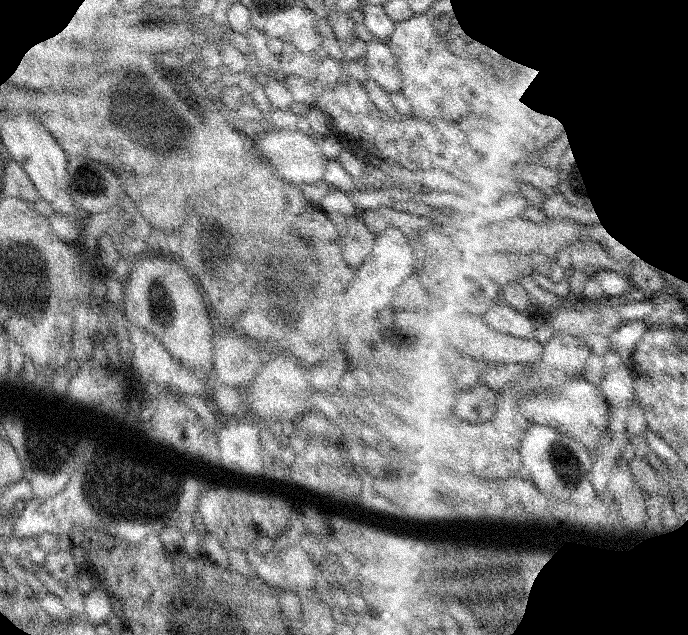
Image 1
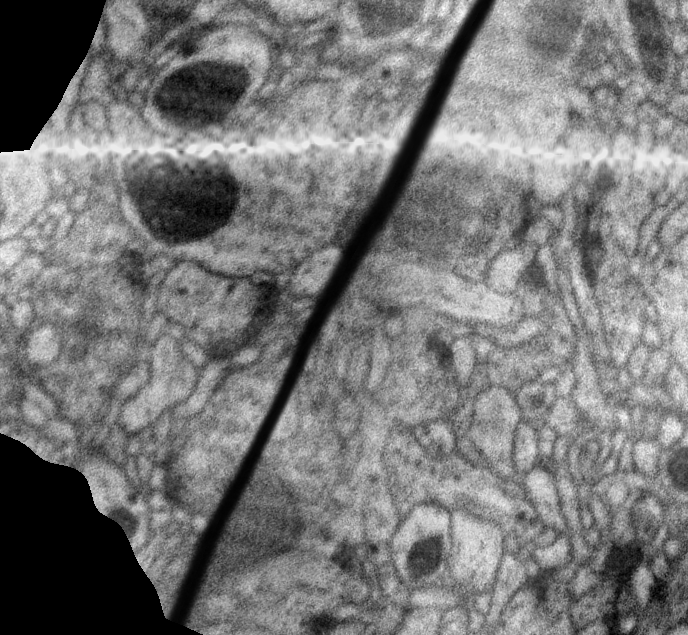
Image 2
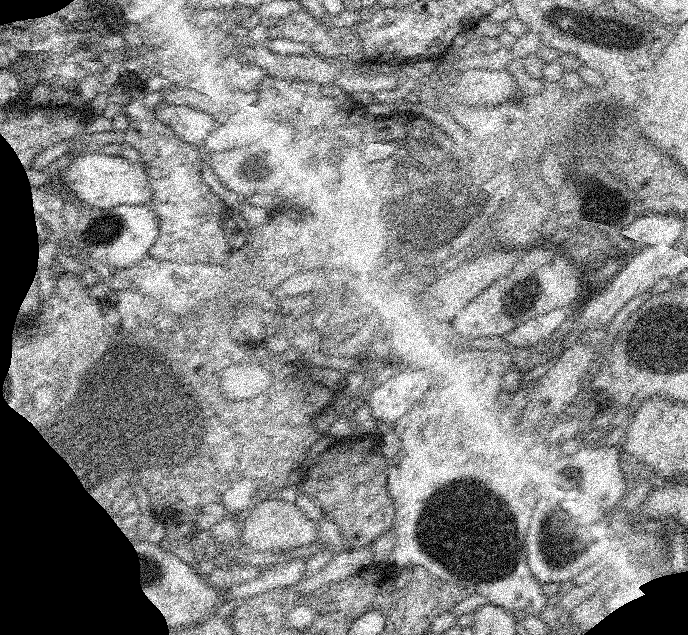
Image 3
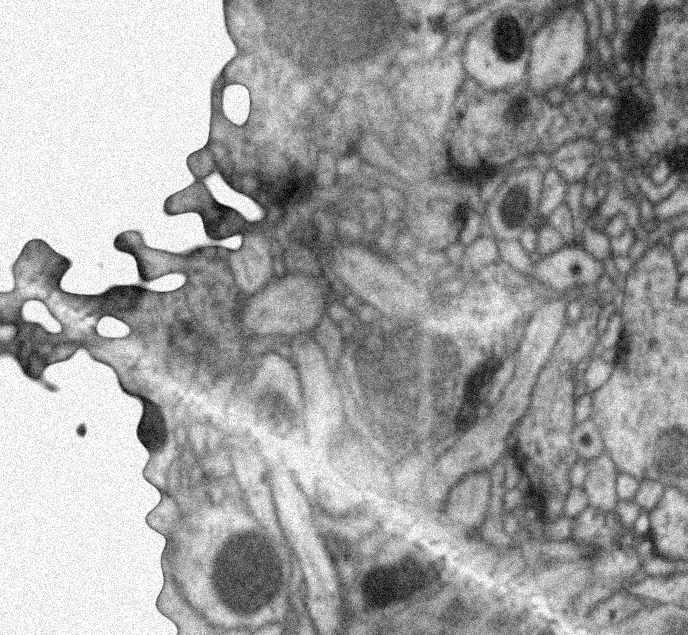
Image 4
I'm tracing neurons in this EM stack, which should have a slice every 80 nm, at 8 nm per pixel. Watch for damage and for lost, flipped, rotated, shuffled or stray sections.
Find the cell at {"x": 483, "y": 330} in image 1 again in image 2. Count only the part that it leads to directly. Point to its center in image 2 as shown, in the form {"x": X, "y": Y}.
{"x": 497, "y": 415}

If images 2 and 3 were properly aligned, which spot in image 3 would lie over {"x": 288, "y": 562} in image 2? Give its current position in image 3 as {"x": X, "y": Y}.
{"x": 95, "y": 357}

